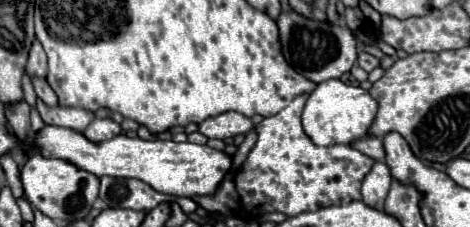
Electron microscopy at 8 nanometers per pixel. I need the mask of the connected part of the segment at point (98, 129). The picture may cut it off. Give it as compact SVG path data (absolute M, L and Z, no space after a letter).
M94 119L86 129L84 129L84 137L88 141L94 141L94 143L102 143L102 141L108 141L110 137L116 137L120 135L120 125L114 123L112 119Z

